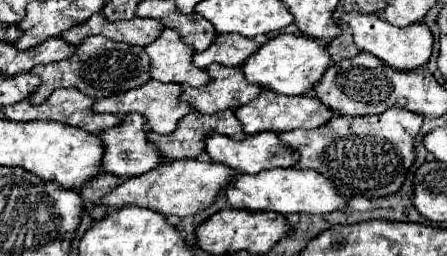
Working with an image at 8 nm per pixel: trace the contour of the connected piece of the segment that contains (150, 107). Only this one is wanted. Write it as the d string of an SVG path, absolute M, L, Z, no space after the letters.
M150 80L150 84L144 84L140 88L134 88L130 92L118 94L118 96L110 96L110 98L102 98L94 104L94 112L110 112L110 114L130 114L130 112L138 112L142 116L146 116L150 128L158 134L170 134L174 132L174 128L178 126L178 122L192 112L188 104L184 104L180 100L182 94L182 86L174 84L174 82L158 82L158 80Z

